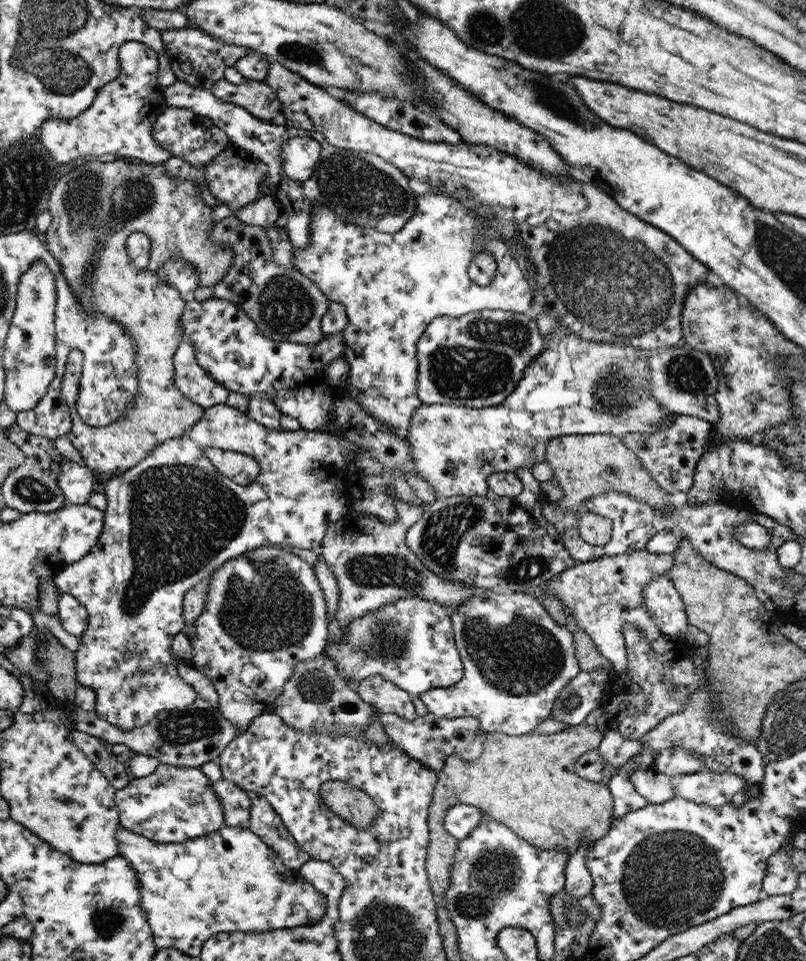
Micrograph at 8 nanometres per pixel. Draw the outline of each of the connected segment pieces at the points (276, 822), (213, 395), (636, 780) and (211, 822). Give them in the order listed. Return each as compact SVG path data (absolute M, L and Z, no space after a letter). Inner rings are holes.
M252 791L248 793L253 806L250 820L246 825L261 836L265 844L271 846L287 868L298 872L311 857L299 848L266 797Z
M188 338L176 352L176 383L189 400L205 409L226 403L229 395L222 383L213 380L201 368L194 341Z
M656 767L644 770L632 770L630 782L636 792L641 794L650 804L662 804L676 796L674 778L658 772Z
M160 763L156 771L142 778L132 777L128 786L116 790L117 808L120 812L120 822L127 829L149 840L162 843L182 843L186 840L198 839L212 832L220 831L225 826L225 809L217 791L213 788L213 781L200 768L178 767Z

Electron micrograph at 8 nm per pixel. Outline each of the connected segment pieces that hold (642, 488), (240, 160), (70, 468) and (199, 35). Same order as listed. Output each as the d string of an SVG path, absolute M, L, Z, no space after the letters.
M606 434L596 435L567 435L554 438L546 446L546 460L552 468L552 479L550 482L562 488L564 498L557 502L560 509L572 511L578 510L584 502L606 492L622 492L630 494L633 498L641 500L657 510L669 510L672 504L668 501L668 494L660 488L660 484L650 476L650 472L644 468L640 459L616 436Z
M230 143L220 155L217 155L206 166L203 180L208 186L208 190L222 202L222 205L224 204L232 212L236 212L240 208L248 207L264 195L260 186L268 180L268 173L261 157L254 156L254 153L250 152L249 149L243 149Z
M66 460L61 462L60 485L65 494L65 505L87 504L94 494L94 476L86 466Z
M196 28L162 32L165 51L172 58L172 65L176 71L177 80L186 81L188 85L211 91L214 83L224 77L224 69L226 67L233 67L237 60L249 55L253 50L250 47L218 41L218 39L206 34L203 30Z

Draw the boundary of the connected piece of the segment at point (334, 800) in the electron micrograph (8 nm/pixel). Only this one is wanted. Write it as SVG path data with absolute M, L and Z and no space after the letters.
M330 780L324 783L321 799L329 809L359 829L372 825L372 819L378 815L376 802L364 791L346 782Z

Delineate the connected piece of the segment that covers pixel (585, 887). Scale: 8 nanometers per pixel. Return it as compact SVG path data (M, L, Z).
M581 839L579 850L572 854L566 863L564 888L576 900L586 894L591 894L593 887L593 879L585 866L585 855L591 842L587 839Z

